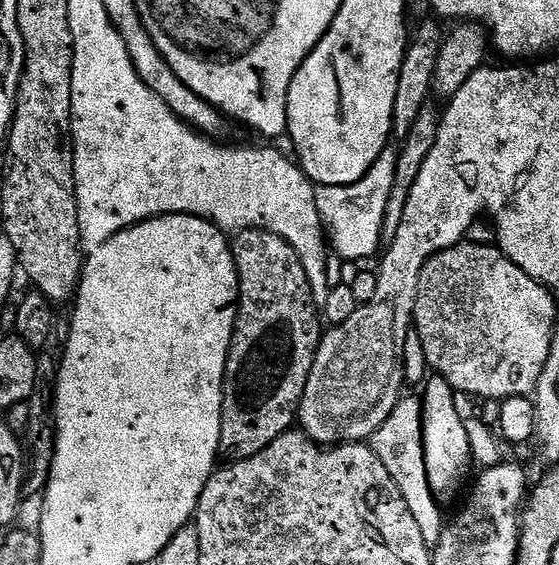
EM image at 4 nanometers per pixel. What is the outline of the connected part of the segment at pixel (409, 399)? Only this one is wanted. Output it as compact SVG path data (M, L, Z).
M406 395L395 406L391 418L379 426L373 436L371 447L379 462L387 466L391 478L399 486L411 514L420 517L424 512L435 508L435 497L431 486L427 482L427 466L425 465L425 451L421 437L421 406L422 401L413 396Z

